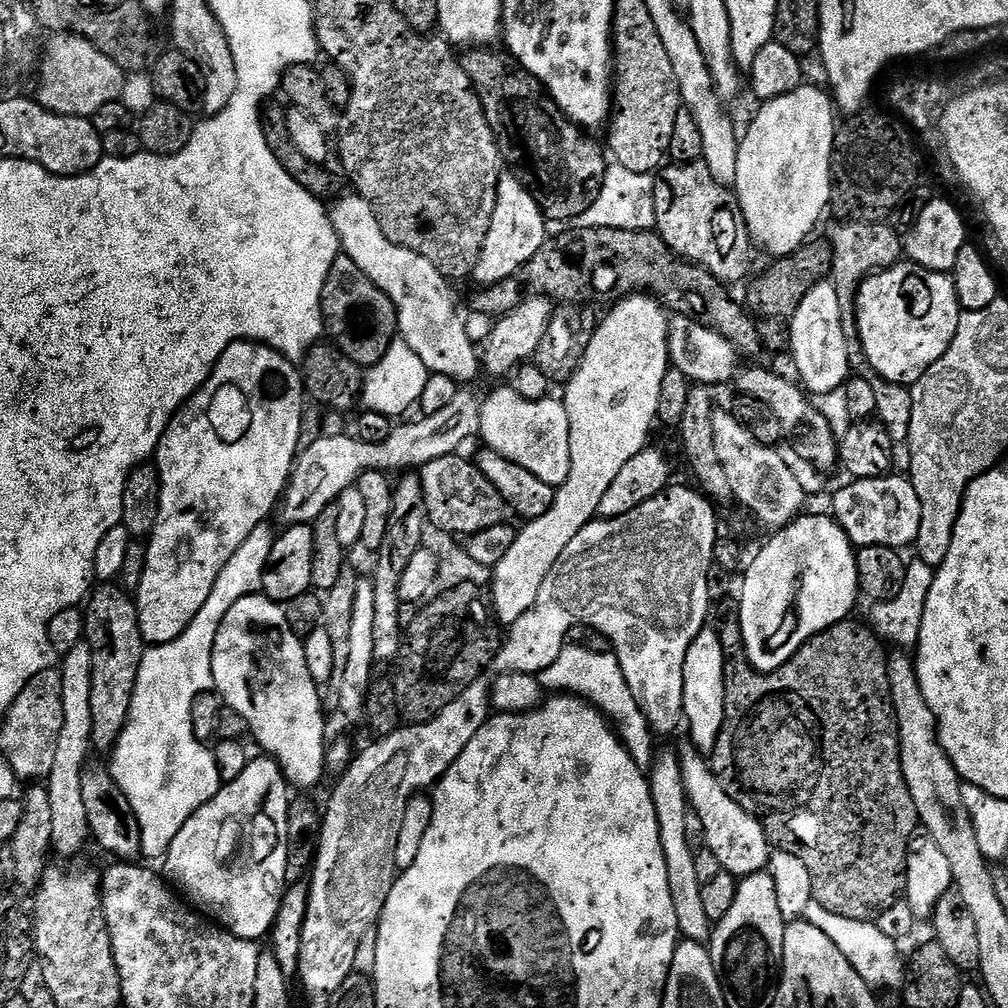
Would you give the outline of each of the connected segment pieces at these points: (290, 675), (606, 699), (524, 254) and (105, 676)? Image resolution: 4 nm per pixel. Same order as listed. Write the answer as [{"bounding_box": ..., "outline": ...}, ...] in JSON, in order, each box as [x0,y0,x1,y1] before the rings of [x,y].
[{"bounding_box":[166,594,326,942],"outline":[[[263,594],[234,602],[234,606],[230,606],[230,614],[222,618],[222,626],[218,626],[218,638],[214,638],[212,673],[214,688],[220,693],[220,699],[227,707],[238,710],[242,718],[246,718],[251,739],[256,739],[277,761],[268,756],[249,759],[241,776],[223,785],[213,800],[195,812],[190,822],[178,830],[178,838],[174,838],[170,846],[166,857],[166,876],[205,917],[211,918],[227,932],[233,932],[238,938],[260,942],[263,936],[265,939],[271,933],[288,884],[288,780],[294,787],[300,788],[296,790],[312,790],[308,788],[314,787],[326,776],[326,708],[322,703],[321,689],[314,678],[310,678],[303,639],[290,630],[283,607]]]},{"bounding_box":[538,644,658,769],"outline":[[[568,644],[558,654],[558,658],[554,658],[550,666],[546,666],[546,670],[538,673],[538,679],[545,693],[575,694],[587,698],[597,708],[607,713],[614,721],[620,741],[624,743],[630,758],[634,758],[634,762],[640,768],[651,769],[658,751],[656,745],[658,736],[652,731],[650,722],[646,722],[646,714],[642,714],[638,698],[630,694],[630,682],[626,682],[624,668],[618,662],[615,652],[594,653],[583,644]]]},{"bounding_box":[470,175,549,286],"outline":[[[501,175],[490,230],[478,262],[470,273],[471,279],[476,279],[477,285],[487,286],[514,275],[519,268],[526,266],[526,262],[530,262],[530,258],[534,258],[534,254],[538,254],[538,250],[542,250],[544,241],[549,239],[547,224],[544,212],[530,194],[528,184],[516,176]]]},{"bounding_box":[84,582,146,754],"outline":[[[112,582],[99,585],[87,597],[84,617],[84,640],[94,654],[94,674],[90,686],[90,718],[92,719],[92,746],[97,753],[108,754],[115,748],[122,730],[127,726],[131,700],[134,698],[135,684],[138,682],[138,670],[146,651],[144,635],[140,632],[136,601],[123,588]]]}]

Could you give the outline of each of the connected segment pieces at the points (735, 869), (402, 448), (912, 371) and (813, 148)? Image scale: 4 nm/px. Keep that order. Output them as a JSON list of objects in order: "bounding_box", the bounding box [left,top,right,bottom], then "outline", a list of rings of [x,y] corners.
[{"bounding_box":[678,746,774,878],"outline":[[[695,746],[687,747],[678,752],[681,776],[691,811],[702,818],[702,830],[706,830],[706,848],[714,852],[723,871],[729,872],[731,876],[743,878],[765,871],[774,849],[768,843],[764,827],[749,812],[742,810],[742,806],[738,806],[738,802],[734,802],[734,798],[730,798],[726,790],[722,790],[722,782],[718,782],[718,778],[712,773],[711,763],[705,759],[700,749]]]},{"bounding_box":[278,391,482,525],"outline":[[[457,391],[454,402],[450,402],[438,414],[429,416],[421,415],[420,420],[413,424],[397,423],[393,427],[390,438],[384,442],[362,442],[355,435],[349,436],[328,436],[321,435],[319,440],[307,445],[297,455],[292,465],[292,475],[288,478],[288,487],[285,488],[282,497],[282,507],[279,509],[278,516],[285,521],[285,525],[293,524],[312,524],[322,514],[322,510],[333,507],[337,498],[342,494],[342,490],[353,487],[356,479],[364,472],[387,472],[391,473],[392,468],[404,468],[400,470],[418,470],[426,462],[434,462],[434,458],[446,458],[447,456],[457,455],[461,451],[460,447],[467,442],[471,436],[475,437],[480,431],[480,406],[482,400],[472,392]]]},{"bounding_box":[856,258,961,384],"outline":[[[904,258],[900,263],[868,276],[860,284],[856,295],[856,317],[862,346],[866,350],[866,358],[870,358],[870,366],[874,366],[874,370],[882,378],[895,384],[916,384],[918,378],[922,378],[922,374],[926,374],[926,370],[934,366],[934,362],[938,362],[942,354],[946,354],[950,342],[954,342],[961,311],[954,282],[947,272],[926,270],[926,266],[918,266],[913,260]]]},{"bounding_box":[734,82,832,258],"outline":[[[805,82],[790,90],[790,94],[763,101],[759,107],[748,133],[745,131],[740,141],[734,195],[753,245],[759,251],[761,248],[762,251],[769,252],[770,257],[779,258],[793,255],[804,244],[809,243],[816,223],[825,219],[824,201],[830,200],[828,144],[832,144],[831,98],[825,89],[823,92],[811,82]]]}]

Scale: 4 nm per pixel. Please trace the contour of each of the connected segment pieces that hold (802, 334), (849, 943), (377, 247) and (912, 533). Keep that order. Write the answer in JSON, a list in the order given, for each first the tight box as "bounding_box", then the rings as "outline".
[{"bounding_box":[790,282,850,395],"outline":[[[830,282],[815,284],[802,298],[797,312],[790,319],[792,347],[790,357],[796,363],[799,383],[809,393],[824,395],[828,391],[843,388],[850,376],[846,338],[842,334],[842,322],[838,310],[838,294]]]},{"bounding_box":[806,902,906,989],"outline":[[[815,902],[808,907],[806,918],[811,924],[818,926],[818,930],[822,930],[822,934],[826,934],[826,938],[830,938],[830,942],[834,942],[834,946],[838,946],[838,950],[842,950],[842,954],[848,959],[850,966],[854,966],[854,970],[873,989],[899,989],[903,985],[906,971],[905,957],[900,957],[900,952],[896,949],[899,948],[897,941],[882,934],[876,922],[842,918]]]},{"bounding_box":[330,194,478,382],"outline":[[[359,194],[344,196],[336,205],[331,205],[330,215],[332,225],[340,239],[340,247],[343,255],[348,256],[366,274],[383,290],[394,302],[396,307],[396,327],[399,335],[422,358],[422,362],[428,368],[429,373],[437,372],[446,374],[452,380],[463,382],[463,380],[472,380],[478,372],[478,348],[472,345],[472,340],[468,337],[468,332],[464,329],[464,324],[460,321],[460,316],[456,313],[456,304],[452,301],[452,296],[448,293],[450,287],[449,281],[445,276],[435,268],[422,254],[414,250],[404,248],[401,244],[390,242],[386,234],[382,234],[382,226],[378,226],[378,218],[370,206]]]},{"bounding_box":[830,474,922,550],"outline":[[[900,474],[848,482],[845,488],[833,494],[830,512],[857,549],[886,546],[904,550],[907,544],[908,547],[915,545],[918,526],[922,526],[922,502],[911,479]]]}]

